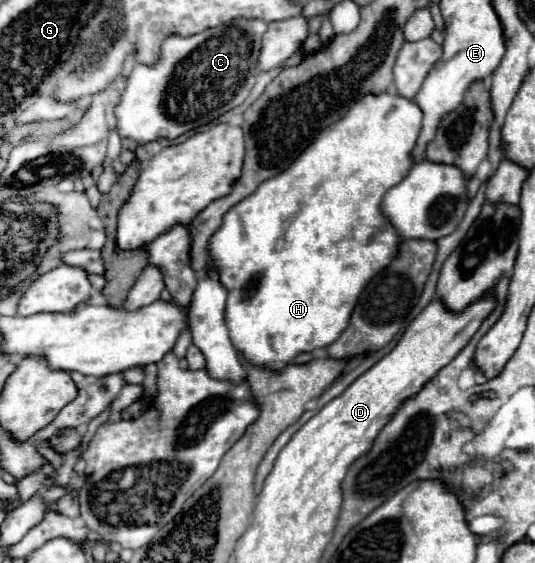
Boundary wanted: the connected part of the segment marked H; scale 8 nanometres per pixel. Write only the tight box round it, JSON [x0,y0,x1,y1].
[207,94,423,370]

